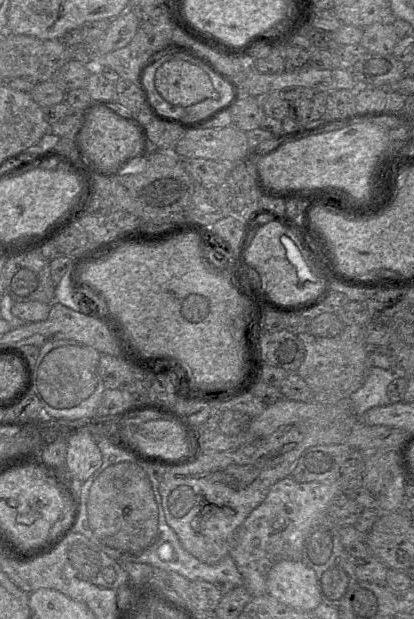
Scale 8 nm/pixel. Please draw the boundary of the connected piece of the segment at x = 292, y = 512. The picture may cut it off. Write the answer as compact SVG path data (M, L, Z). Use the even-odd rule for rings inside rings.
M291 476L285 477L278 482L276 482L271 488L262 504L260 504L243 522L243 524L236 530L233 538L232 538L232 548L230 550L229 555L234 560L237 569L244 579L244 585L249 590L249 592L254 596L262 596L268 593L267 591L267 576L271 568L280 561L292 560L292 561L301 561L301 555L303 551L303 545L305 538L310 532L311 528L314 526L317 520L326 517L326 512L331 504L331 502L337 498L340 494L348 494L344 493L340 490L340 488L336 485L326 484L321 482L297 482Z

